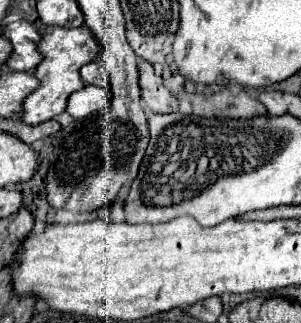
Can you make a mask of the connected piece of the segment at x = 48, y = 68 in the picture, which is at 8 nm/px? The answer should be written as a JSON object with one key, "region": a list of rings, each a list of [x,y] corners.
{"region":[[[56,26],[50,34],[46,34],[44,40],[40,40],[40,54],[44,56],[44,60],[40,62],[40,68],[36,68],[36,74],[40,76],[40,88],[32,92],[28,100],[24,100],[24,116],[20,116],[20,120],[26,124],[42,124],[62,114],[66,110],[66,100],[70,98],[70,94],[84,88],[80,68],[96,60],[100,52],[102,50],[96,36],[86,26],[78,28]]]}

